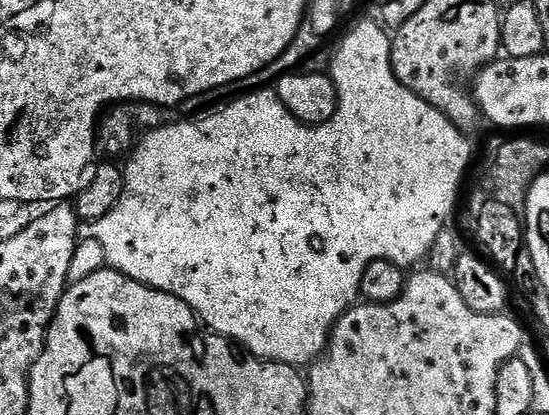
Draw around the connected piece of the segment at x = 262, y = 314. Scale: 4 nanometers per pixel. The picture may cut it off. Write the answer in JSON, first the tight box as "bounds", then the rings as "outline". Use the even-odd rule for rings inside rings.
{"bounds":[91,20,473,366],"outline":[[[365,20],[362,24],[357,24],[345,37],[342,38],[341,44],[345,47],[345,77],[339,80],[337,89],[337,109],[335,114],[327,122],[322,124],[314,124],[312,126],[304,124],[301,120],[296,120],[287,110],[287,106],[283,106],[283,102],[277,97],[276,91],[262,90],[260,92],[252,92],[246,96],[239,96],[232,104],[226,104],[218,107],[218,112],[213,112],[210,116],[205,116],[202,120],[186,120],[181,118],[176,124],[164,125],[161,128],[155,128],[152,131],[146,131],[144,135],[136,141],[135,147],[128,153],[127,159],[123,164],[123,187],[121,189],[121,197],[117,199],[117,205],[107,214],[103,214],[103,218],[92,221],[91,239],[99,242],[99,246],[103,246],[105,251],[105,262],[110,268],[114,268],[116,272],[122,272],[127,278],[131,278],[140,284],[146,284],[148,288],[154,288],[160,292],[171,294],[175,298],[179,298],[185,303],[193,313],[196,314],[198,321],[208,331],[216,332],[218,336],[225,337],[230,342],[236,342],[244,351],[251,356],[256,356],[258,360],[273,360],[277,364],[291,364],[294,366],[305,366],[317,359],[325,350],[326,344],[329,342],[329,334],[337,319],[350,308],[358,303],[359,293],[361,290],[361,279],[363,278],[363,270],[367,270],[367,266],[371,266],[371,262],[376,260],[386,260],[392,264],[397,264],[400,268],[409,270],[426,259],[431,250],[431,246],[435,246],[435,238],[439,238],[439,234],[450,223],[449,215],[453,212],[453,207],[457,204],[457,195],[461,192],[461,179],[465,176],[465,171],[469,168],[469,159],[473,156],[473,148],[469,145],[469,140],[462,129],[457,128],[451,123],[442,112],[435,110],[435,106],[431,106],[427,102],[423,102],[423,98],[419,98],[415,94],[411,94],[411,90],[407,90],[407,86],[403,86],[403,82],[399,82],[399,78],[395,78],[393,67],[391,66],[391,50],[389,49],[391,36],[386,29],[382,28],[380,23]]]}

